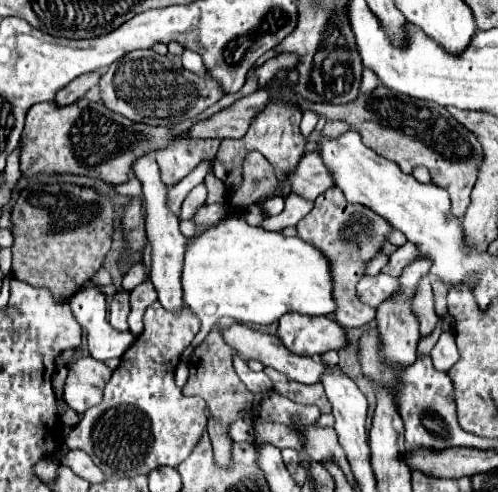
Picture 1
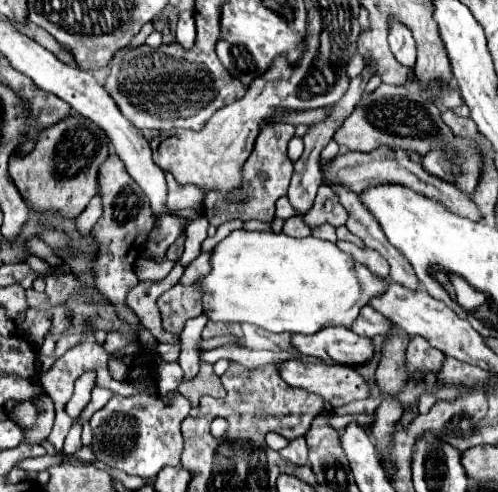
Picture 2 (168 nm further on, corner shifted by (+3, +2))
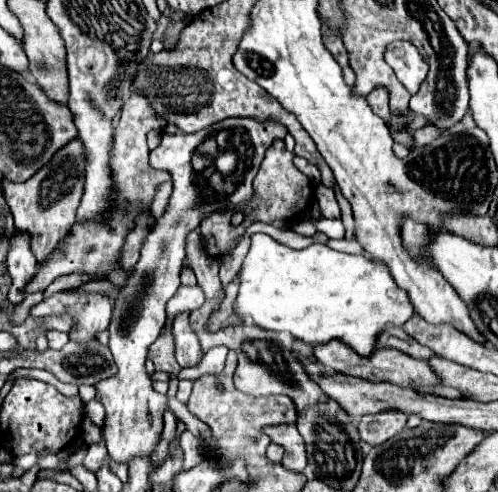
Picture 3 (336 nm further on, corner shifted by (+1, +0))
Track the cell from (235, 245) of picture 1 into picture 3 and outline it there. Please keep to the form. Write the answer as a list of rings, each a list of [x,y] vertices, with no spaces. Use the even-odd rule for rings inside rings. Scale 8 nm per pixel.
[[[256,233],[256,235],[250,237],[250,251],[248,251],[248,255],[244,257],[244,263],[242,263],[242,267],[240,267],[238,279],[240,279],[240,289],[238,289],[238,297],[236,297],[236,301],[234,301],[234,313],[236,313],[242,321],[252,321],[254,325],[258,325],[258,327],[262,327],[262,329],[270,329],[270,331],[286,331],[286,333],[292,333],[296,339],[306,341],[306,343],[310,343],[310,345],[320,345],[320,343],[326,343],[326,341],[330,341],[330,339],[340,339],[342,343],[346,343],[348,347],[352,347],[358,355],[370,355],[370,353],[378,347],[378,341],[376,341],[376,339],[378,339],[378,333],[380,333],[382,329],[386,329],[388,325],[400,327],[400,325],[402,325],[404,321],[408,321],[408,319],[412,317],[412,313],[414,313],[414,307],[412,307],[412,303],[410,303],[406,291],[400,289],[400,287],[394,283],[394,279],[392,279],[392,275],[390,275],[390,271],[388,271],[388,267],[386,267],[384,263],[372,261],[372,259],[368,259],[366,255],[348,255],[348,253],[340,253],[340,251],[334,251],[334,249],[330,249],[328,245],[320,245],[320,243],[310,245],[310,247],[306,247],[306,249],[302,249],[302,251],[296,251],[296,249],[290,249],[290,247],[286,247],[286,245],[282,245],[282,243],[278,243],[278,241],[274,241],[274,239],[268,237],[268,235]]]

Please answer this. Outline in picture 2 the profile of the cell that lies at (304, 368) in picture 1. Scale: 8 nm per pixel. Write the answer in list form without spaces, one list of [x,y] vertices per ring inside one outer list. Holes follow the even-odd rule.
[[[286,361],[286,363],[278,365],[278,369],[280,369],[280,375],[284,377],[284,381],[288,385],[300,387],[300,389],[306,389],[310,393],[316,393],[316,395],[324,397],[334,409],[338,409],[342,405],[348,405],[350,401],[356,401],[356,399],[366,399],[370,395],[368,381],[364,381],[364,377],[360,373],[356,373],[354,367],[348,367],[348,365],[338,365],[338,363],[326,365],[326,363]]]

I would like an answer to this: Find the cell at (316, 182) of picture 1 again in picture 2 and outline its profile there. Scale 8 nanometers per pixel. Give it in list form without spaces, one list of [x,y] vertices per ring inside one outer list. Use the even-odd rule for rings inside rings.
[[[378,147],[370,153],[348,151],[348,153],[336,157],[336,161],[332,161],[332,169],[324,169],[324,175],[332,177],[332,181],[340,181],[340,185],[348,185],[358,195],[362,191],[374,187],[374,185],[402,185],[402,187],[408,187],[408,189],[412,189],[412,191],[416,191],[416,193],[420,193],[428,199],[434,199],[434,201],[442,203],[454,215],[468,217],[472,221],[482,219],[476,203],[466,193],[460,193],[454,185],[448,185],[446,181],[440,181],[440,179],[432,177],[430,173],[424,173],[424,169],[420,169],[420,163],[412,163],[404,149]]]

